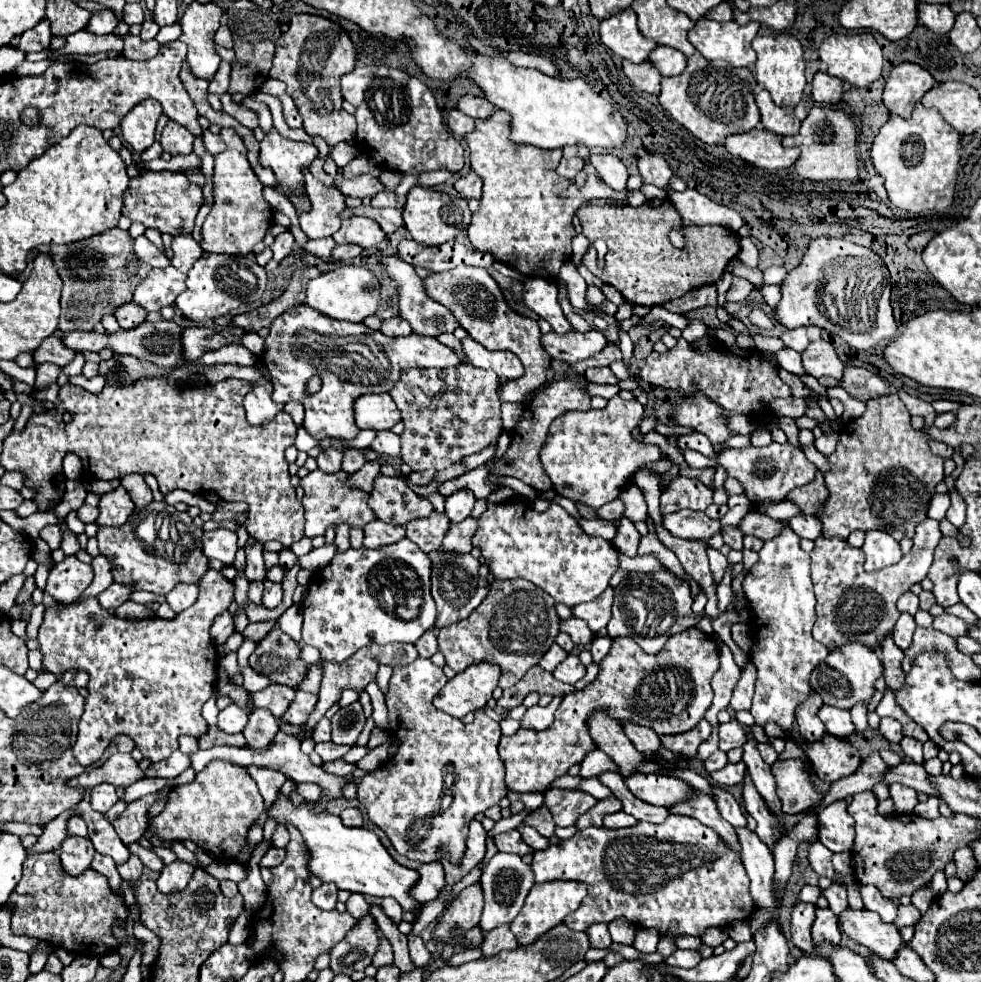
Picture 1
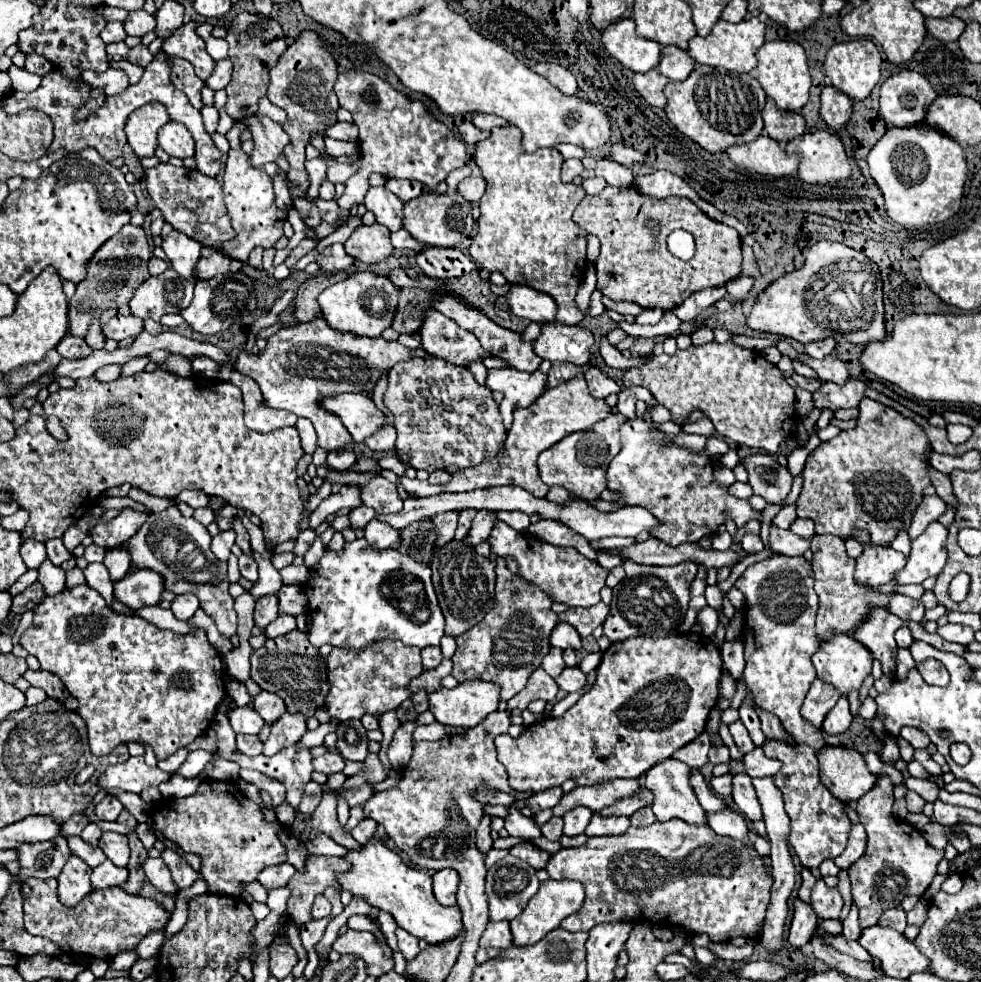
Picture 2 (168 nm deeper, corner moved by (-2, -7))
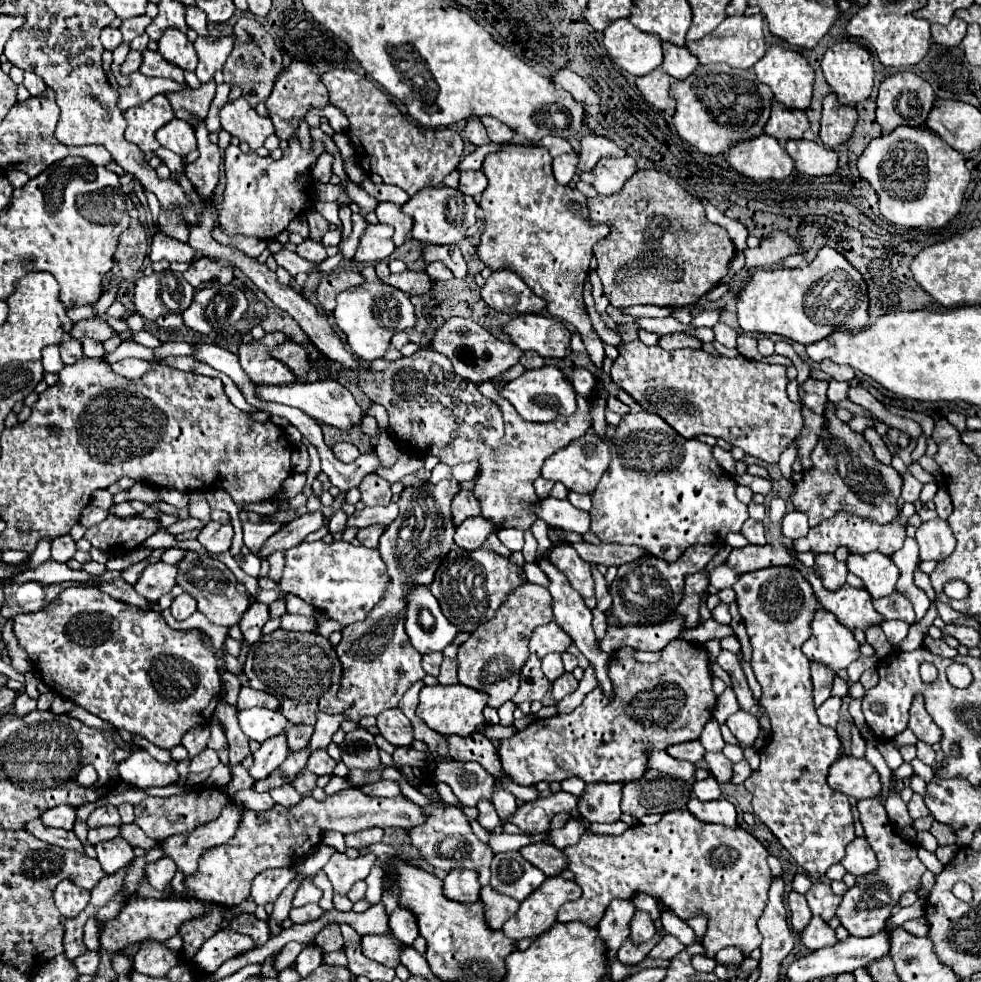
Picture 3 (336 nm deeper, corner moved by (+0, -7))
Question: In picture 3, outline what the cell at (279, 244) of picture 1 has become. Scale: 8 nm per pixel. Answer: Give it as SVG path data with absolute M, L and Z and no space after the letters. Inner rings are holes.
M304 240L302 244L298 244L296 254L302 256L302 258L306 258L306 260L312 260L312 262L326 260L326 248L324 248L324 244L314 242L314 240Z

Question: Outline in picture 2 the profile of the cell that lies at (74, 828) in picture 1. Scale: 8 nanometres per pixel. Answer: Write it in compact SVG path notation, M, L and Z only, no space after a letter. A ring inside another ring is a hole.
M88 824L80 836L82 836L88 844L98 846L98 840L100 840L100 836L102 836L102 830L100 830L96 824Z

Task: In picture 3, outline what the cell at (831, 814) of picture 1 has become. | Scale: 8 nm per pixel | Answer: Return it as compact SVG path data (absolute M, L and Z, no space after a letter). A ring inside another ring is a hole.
M856 836L848 846L846 846L846 856L840 862L846 872L854 876L862 876L866 872L874 872L878 860L874 856L874 850L870 848L866 836Z

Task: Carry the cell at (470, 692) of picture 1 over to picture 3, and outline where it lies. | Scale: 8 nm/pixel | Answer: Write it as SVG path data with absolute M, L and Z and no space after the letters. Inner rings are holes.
M454 684L454 686L424 686L420 690L420 702L418 702L418 710L416 714L436 732L440 732L442 736L450 736L450 734L458 734L458 736L468 736L470 732L480 730L486 720L484 720L484 708L486 708L488 696L482 694L480 690L474 688L466 688L464 684Z

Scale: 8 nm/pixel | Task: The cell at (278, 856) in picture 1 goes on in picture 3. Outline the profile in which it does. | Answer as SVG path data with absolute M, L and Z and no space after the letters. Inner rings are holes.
M272 868L272 870L260 872L252 880L250 898L258 906L274 902L280 896L280 892L294 880L294 876L296 876L294 868Z

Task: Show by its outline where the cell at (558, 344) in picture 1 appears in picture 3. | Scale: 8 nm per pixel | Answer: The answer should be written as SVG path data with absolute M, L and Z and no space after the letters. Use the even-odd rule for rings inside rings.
M520 314L504 326L504 332L510 334L520 350L532 350L542 358L566 358L572 354L572 332L550 316Z

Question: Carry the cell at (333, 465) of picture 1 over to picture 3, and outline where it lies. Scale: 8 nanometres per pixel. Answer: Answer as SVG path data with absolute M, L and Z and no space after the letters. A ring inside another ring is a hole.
M348 442L336 444L336 446L332 448L332 452L334 452L334 456L336 456L338 460L342 460L342 462L354 462L354 460L360 456L358 448L356 448L354 444L348 444Z

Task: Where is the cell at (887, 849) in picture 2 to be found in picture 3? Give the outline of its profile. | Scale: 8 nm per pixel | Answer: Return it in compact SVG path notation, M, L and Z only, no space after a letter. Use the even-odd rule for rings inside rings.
M866 742L866 760L880 772L882 792L874 798L858 800L858 812L860 812L860 822L864 826L864 834L866 834L872 850L876 852L878 868L866 876L856 878L856 884L842 896L842 904L838 906L838 912L836 912L836 916L840 918L842 926L850 932L850 936L860 936L860 938L874 936L874 934L882 932L886 928L886 920L892 914L892 906L898 904L898 898L904 892L908 892L908 890L916 892L920 888L920 878L926 872L926 866L918 858L918 846L912 842L908 844L904 838L900 838L896 826L890 822L890 818L882 806L882 798L890 790L892 770L884 762L884 758L876 750L876 746L870 742Z

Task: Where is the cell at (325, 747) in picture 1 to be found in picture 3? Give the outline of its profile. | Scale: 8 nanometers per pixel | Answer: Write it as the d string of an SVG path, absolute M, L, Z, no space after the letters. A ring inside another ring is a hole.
M314 750L308 758L308 764L306 764L306 770L314 772L316 776L332 774L334 768L336 768L336 760L332 760L326 750Z

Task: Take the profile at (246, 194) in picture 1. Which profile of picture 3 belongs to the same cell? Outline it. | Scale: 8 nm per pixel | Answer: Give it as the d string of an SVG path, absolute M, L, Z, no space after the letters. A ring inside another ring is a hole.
M298 138L290 140L290 146L280 160L260 158L256 152L244 154L238 146L228 146L224 152L226 190L220 208L220 230L228 236L244 234L260 240L274 240L282 230L288 228L290 220L302 214L304 202L310 200L308 190L300 190L296 174L306 172L312 162L324 152L322 144L314 142L314 152L304 152Z

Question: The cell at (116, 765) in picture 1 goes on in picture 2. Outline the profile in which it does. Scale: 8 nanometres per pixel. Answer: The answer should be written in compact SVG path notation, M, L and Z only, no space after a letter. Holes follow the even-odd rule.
M132 756L122 764L108 766L98 780L98 786L104 790L120 788L126 792L140 794L148 786L158 786L170 778L168 772L162 772L158 766L148 766L144 756Z

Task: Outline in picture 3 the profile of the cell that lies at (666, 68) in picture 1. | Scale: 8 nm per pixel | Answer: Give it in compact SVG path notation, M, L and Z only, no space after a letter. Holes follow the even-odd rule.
M662 42L664 48L664 62L662 68L676 80L684 80L686 76L690 76L694 72L694 68L698 66L698 60L688 52L688 48L680 48L674 46L670 42Z

